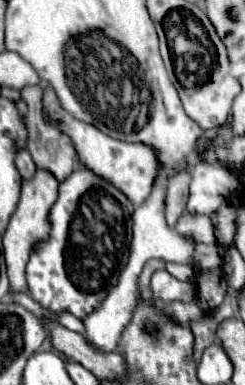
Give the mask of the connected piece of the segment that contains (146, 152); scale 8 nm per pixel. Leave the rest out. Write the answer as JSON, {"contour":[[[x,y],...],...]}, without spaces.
{"contour":[[[51,88],[45,90],[43,98],[49,100],[51,118],[61,122],[59,130],[63,130],[69,136],[75,136],[75,148],[79,152],[83,166],[97,172],[97,176],[105,176],[105,180],[109,180],[121,192],[125,192],[125,196],[129,196],[129,200],[133,204],[143,204],[147,200],[147,196],[151,194],[155,180],[159,178],[161,164],[159,164],[155,148],[151,148],[149,144],[143,144],[143,142],[121,142],[121,140],[109,138],[101,130],[93,128],[91,124],[81,124],[79,120],[73,120],[73,116],[69,116],[69,112],[65,112],[57,104],[57,96],[53,96]]]}

